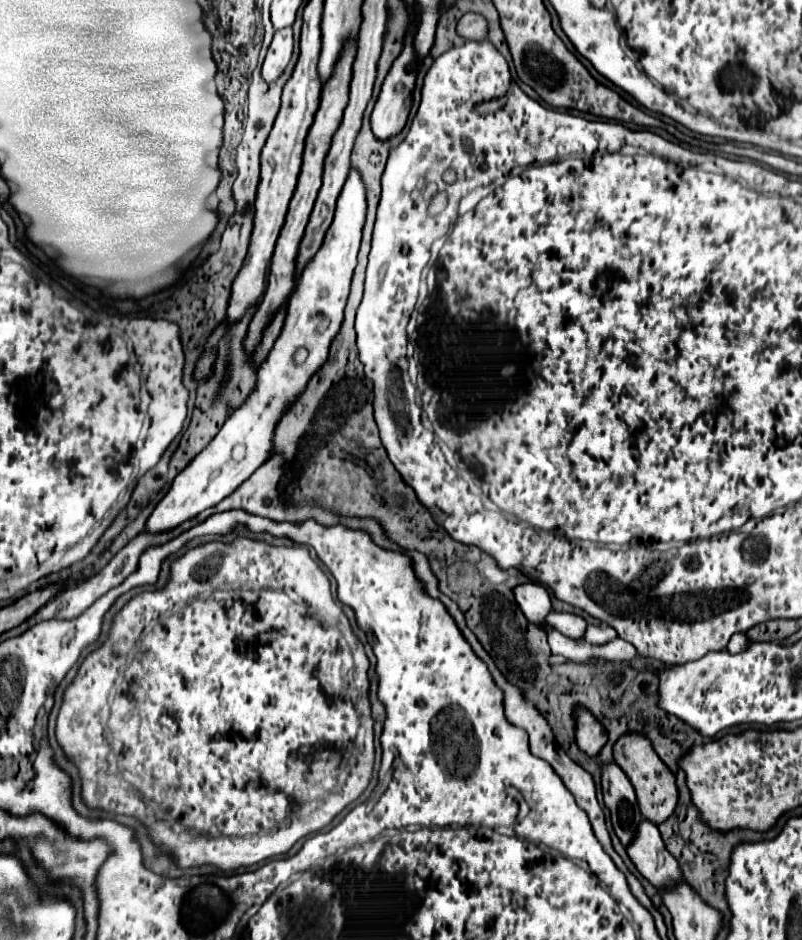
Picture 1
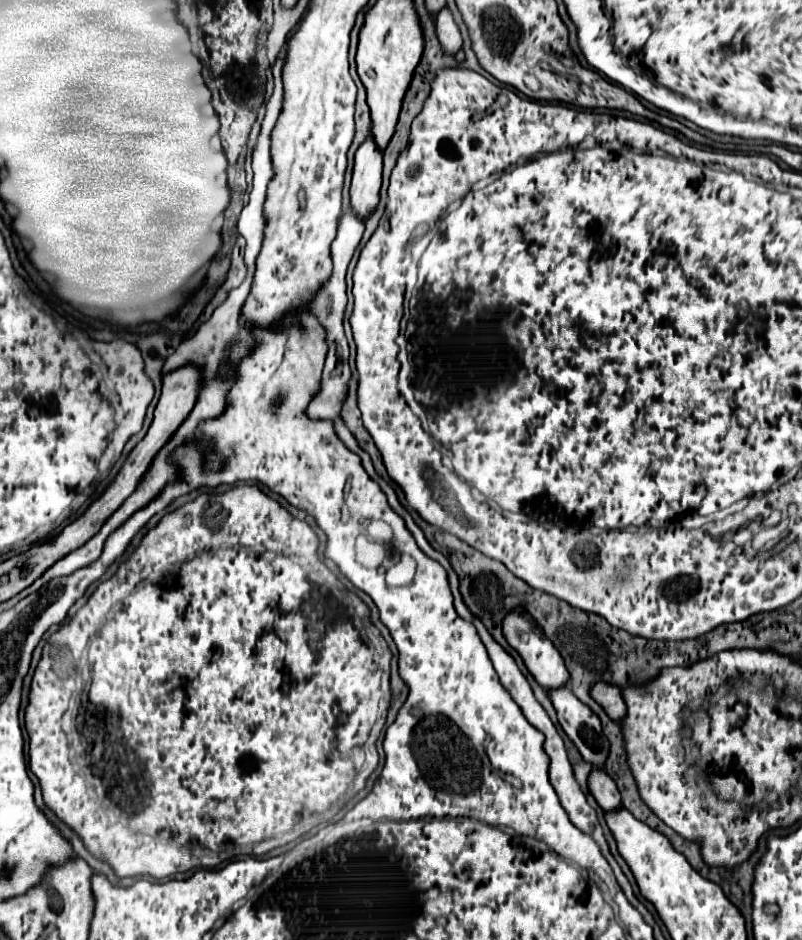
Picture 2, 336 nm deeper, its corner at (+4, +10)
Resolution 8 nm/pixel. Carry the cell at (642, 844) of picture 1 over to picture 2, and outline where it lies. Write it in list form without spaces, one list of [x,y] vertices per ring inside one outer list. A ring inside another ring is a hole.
[[[597,768],[591,770],[587,778],[587,788],[603,810],[615,810],[621,806],[621,796],[617,792],[617,786],[613,778],[605,774],[605,770],[597,770]]]

